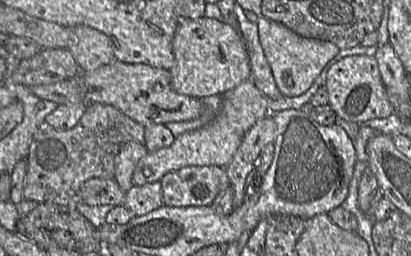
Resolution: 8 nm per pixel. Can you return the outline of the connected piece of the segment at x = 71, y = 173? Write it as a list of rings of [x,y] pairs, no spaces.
[[[107,104],[88,105],[78,124],[69,130],[56,130],[44,121],[35,132],[26,157],[23,199],[78,205],[81,203],[82,186],[87,180],[114,179],[119,150],[125,143],[133,141],[144,144],[145,126]]]

